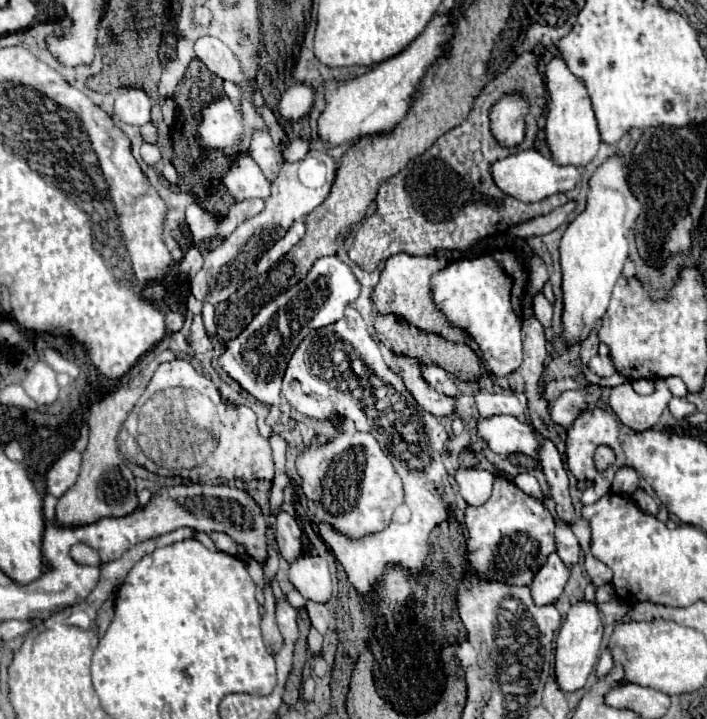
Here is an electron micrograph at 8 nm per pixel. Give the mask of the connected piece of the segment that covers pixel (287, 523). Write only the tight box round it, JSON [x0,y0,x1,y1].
[274,511,302,561]

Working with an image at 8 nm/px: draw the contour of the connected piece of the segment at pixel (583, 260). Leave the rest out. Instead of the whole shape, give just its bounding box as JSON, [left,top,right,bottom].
[560,157,640,347]

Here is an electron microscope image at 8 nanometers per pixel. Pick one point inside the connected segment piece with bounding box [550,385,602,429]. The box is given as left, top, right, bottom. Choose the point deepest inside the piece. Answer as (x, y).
(569, 404)

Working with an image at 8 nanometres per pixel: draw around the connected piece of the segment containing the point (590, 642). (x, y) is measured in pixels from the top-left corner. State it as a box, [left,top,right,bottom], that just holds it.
[556,601,604,691]

